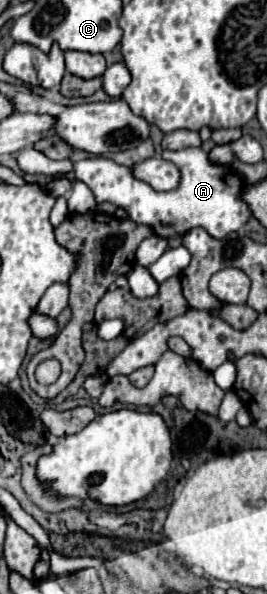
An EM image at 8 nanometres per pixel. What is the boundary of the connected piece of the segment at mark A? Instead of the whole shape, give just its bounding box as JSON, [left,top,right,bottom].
[16,147,250,239]

